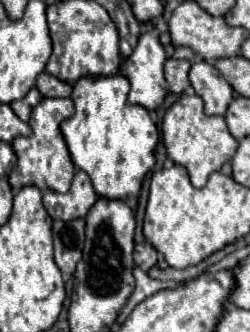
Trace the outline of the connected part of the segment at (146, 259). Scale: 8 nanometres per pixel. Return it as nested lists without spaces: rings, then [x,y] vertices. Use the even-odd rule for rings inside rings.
[[[135,244],[135,264],[141,268],[141,270],[145,270],[145,272],[149,272],[155,264],[157,264],[157,250],[151,246],[151,244]]]

